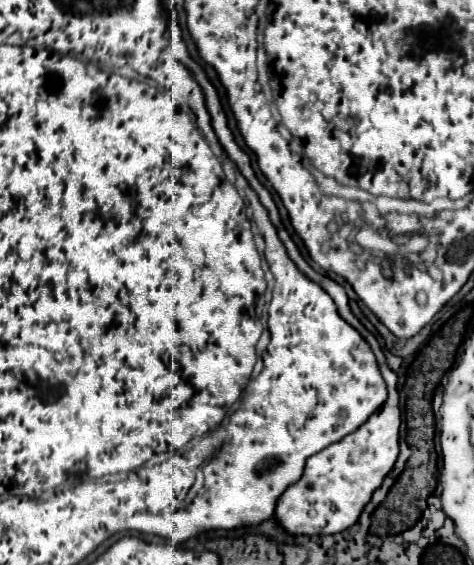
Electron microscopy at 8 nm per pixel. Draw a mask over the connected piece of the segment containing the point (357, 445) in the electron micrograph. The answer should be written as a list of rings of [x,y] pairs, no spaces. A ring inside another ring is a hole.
[[[176,24],[176,26],[170,26],[168,28],[168,36],[170,36],[170,50],[174,54],[174,58],[178,58],[184,66],[188,66],[192,72],[194,72],[194,78],[200,82],[202,90],[204,90],[204,96],[206,96],[206,106],[208,106],[208,112],[212,116],[212,126],[214,126],[214,132],[220,140],[220,144],[224,146],[224,150],[228,152],[230,160],[236,162],[236,166],[240,168],[242,176],[248,180],[248,184],[258,192],[260,196],[260,202],[266,206],[268,214],[270,214],[270,220],[274,222],[274,226],[278,228],[278,236],[280,240],[284,242],[290,258],[296,262],[296,266],[314,282],[318,282],[334,300],[334,304],[338,306],[338,314],[348,322],[352,324],[364,338],[366,342],[370,344],[372,352],[376,354],[378,358],[378,366],[380,366],[380,372],[388,384],[388,400],[382,404],[380,412],[374,412],[356,432],[348,434],[344,440],[328,446],[326,450],[314,454],[312,458],[308,458],[306,462],[306,468],[304,468],[304,474],[300,478],[300,482],[296,482],[294,486],[290,486],[276,502],[276,510],[274,510],[274,518],[276,522],[290,534],[290,536],[326,536],[326,534],[338,534],[350,526],[354,526],[364,510],[364,506],[372,500],[372,494],[376,488],[382,486],[386,474],[392,470],[398,454],[400,454],[400,446],[398,446],[398,438],[400,438],[400,398],[398,398],[398,376],[390,370],[390,366],[386,364],[386,358],[384,358],[384,352],[378,344],[378,340],[360,324],[360,320],[352,314],[350,306],[348,306],[348,296],[346,296],[346,290],[330,280],[328,276],[316,272],[302,256],[300,248],[296,246],[296,242],[292,240],[292,236],[286,232],[282,220],[280,220],[280,214],[278,214],[278,208],[276,208],[276,202],[272,198],[272,194],[268,192],[268,188],[256,178],[252,166],[250,166],[250,156],[240,148],[240,144],[234,140],[234,134],[232,130],[228,128],[228,118],[226,118],[226,112],[222,110],[222,104],[220,104],[220,96],[218,96],[218,90],[214,88],[214,84],[208,80],[206,76],[206,70],[202,68],[202,64],[198,64],[196,60],[192,60],[190,52],[188,52],[188,46],[182,38],[182,28]]]

